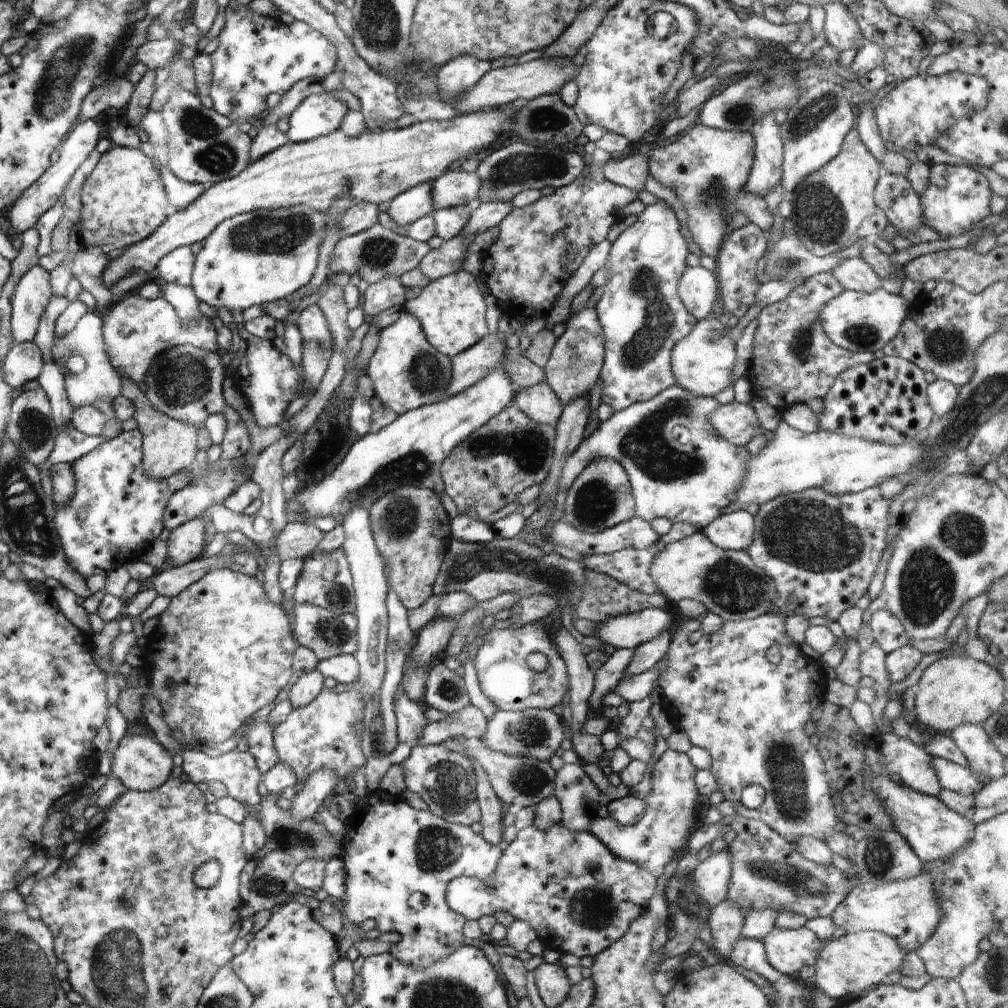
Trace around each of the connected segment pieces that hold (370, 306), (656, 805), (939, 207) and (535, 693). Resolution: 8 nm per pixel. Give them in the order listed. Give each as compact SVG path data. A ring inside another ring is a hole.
M390 277L374 283L364 292L365 322L370 324L370 318L374 318L382 310L394 308L394 306L404 307L405 302L404 287L398 279Z
M666 749L651 768L651 787L649 794L644 798L647 804L644 816L636 824L624 826L618 824L612 817L606 819L596 817L592 822L591 833L619 859L635 862L638 866L643 866L656 878L663 878L667 866L673 862L677 855L681 857L682 852L688 848L691 835L697 829L697 803L700 794L694 781L696 771L697 768L692 764L686 753Z
M940 163L930 165L928 188L918 195L922 204L922 224L927 224L940 236L958 236L991 215L993 191L984 174L966 165Z
M557 606L545 619L498 629L483 635L483 642L474 659L482 692L493 705L503 711L523 711L529 708L552 709L569 690L566 663L553 643L556 630L562 626L561 613L570 613L571 607ZM530 652L542 652L549 660L548 668L541 673L531 671L526 665Z

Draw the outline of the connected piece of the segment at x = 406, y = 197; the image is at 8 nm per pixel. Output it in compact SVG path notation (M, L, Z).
M424 183L395 196L390 201L388 216L400 228L408 229L419 218L433 212L431 199L431 183Z

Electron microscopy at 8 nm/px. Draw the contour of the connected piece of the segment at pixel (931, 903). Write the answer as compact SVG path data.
M925 869L914 878L894 880L886 884L860 880L830 917L837 928L846 933L882 932L900 942L902 948L909 953L918 950L938 928L940 898L934 892L932 876Z

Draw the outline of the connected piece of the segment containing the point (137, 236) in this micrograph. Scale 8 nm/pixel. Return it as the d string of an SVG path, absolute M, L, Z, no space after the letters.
M114 146L102 154L81 192L82 246L98 246L104 254L148 239L171 213L160 172L142 150Z

